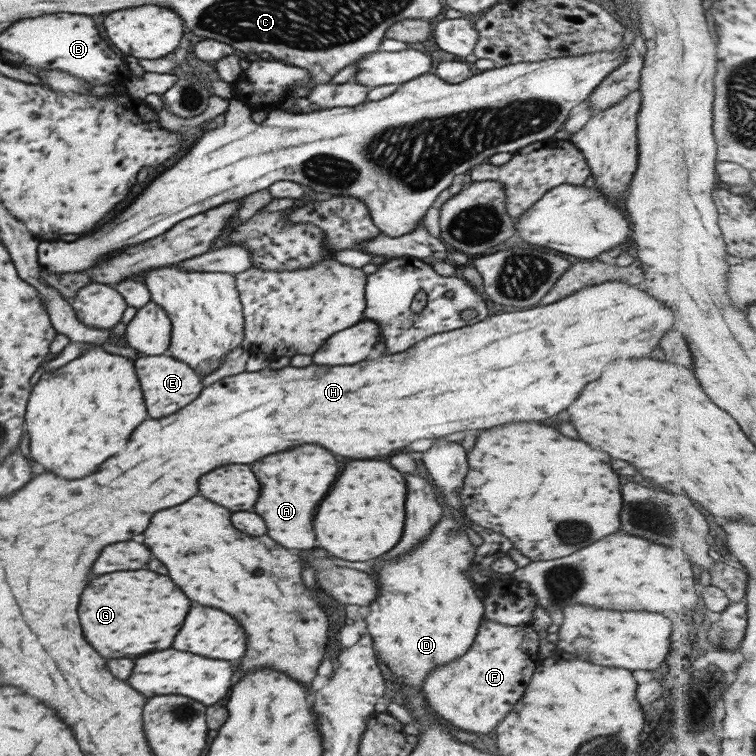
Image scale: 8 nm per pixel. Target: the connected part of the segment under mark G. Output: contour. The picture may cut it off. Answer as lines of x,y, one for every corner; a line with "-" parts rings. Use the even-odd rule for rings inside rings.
149,570
111,572
93,578
79,600
77,618
85,642
103,658
131,658
171,646
179,624
189,610
189,600
167,576

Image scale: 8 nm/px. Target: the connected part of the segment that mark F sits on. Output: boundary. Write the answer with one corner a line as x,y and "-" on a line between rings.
482,618
469,650
433,668
423,680
422,698
436,718
445,720
455,729
489,734
507,716
511,706
522,700
523,690
539,664
539,639
531,626
504,626

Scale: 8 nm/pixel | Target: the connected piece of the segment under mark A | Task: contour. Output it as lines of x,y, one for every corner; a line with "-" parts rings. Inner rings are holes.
303,444
291,452
279,452
279,456
267,456
259,464
249,466
261,486
261,494
253,510
263,518
267,526
267,536
279,546
291,550
307,550
313,546
315,536
311,530
311,520
317,504
327,494
329,486
337,478
337,460
327,450
315,444

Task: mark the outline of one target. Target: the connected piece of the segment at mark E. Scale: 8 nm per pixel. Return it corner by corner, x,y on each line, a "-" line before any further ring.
168,354
159,355
143,356
143,358
133,362
137,380
141,384
141,392
143,392
143,400
145,400
145,408
147,408
149,418
163,418
163,416
169,416
173,412
177,412
179,408
183,408
185,404
195,400
195,396
201,390
199,376
187,364
170,358

